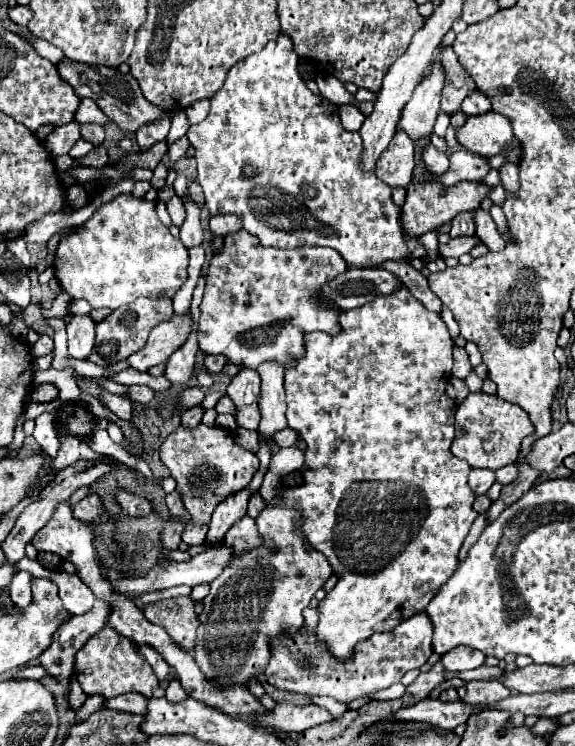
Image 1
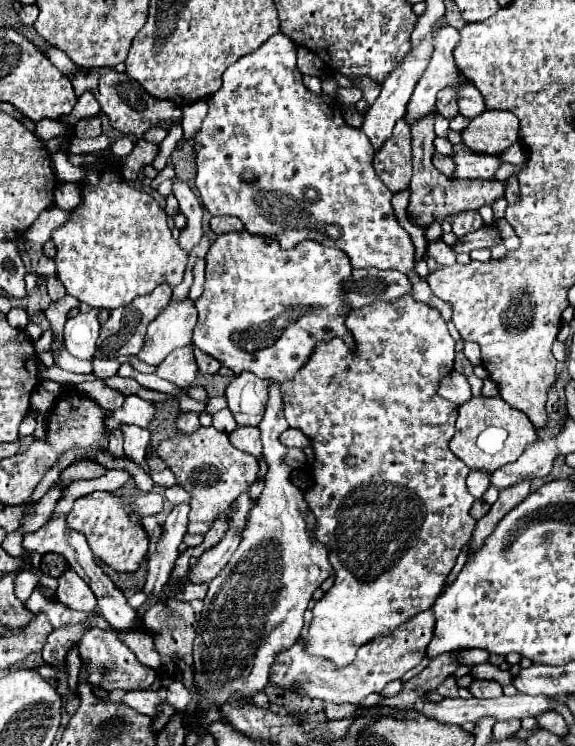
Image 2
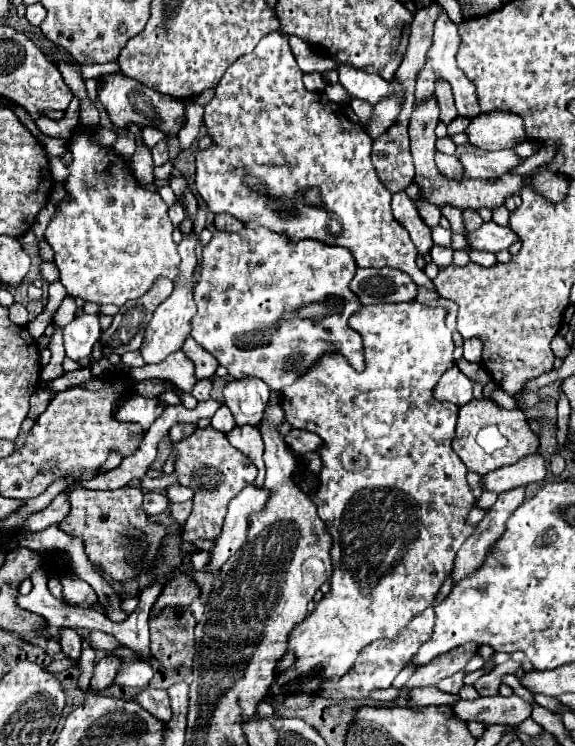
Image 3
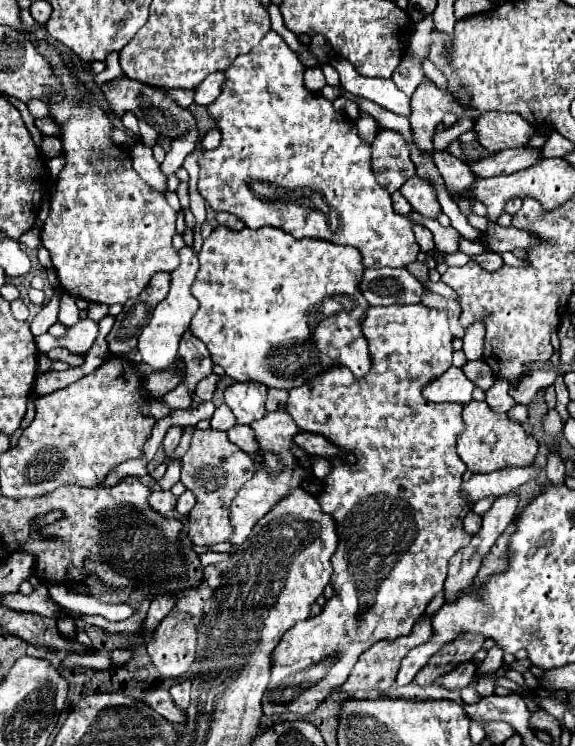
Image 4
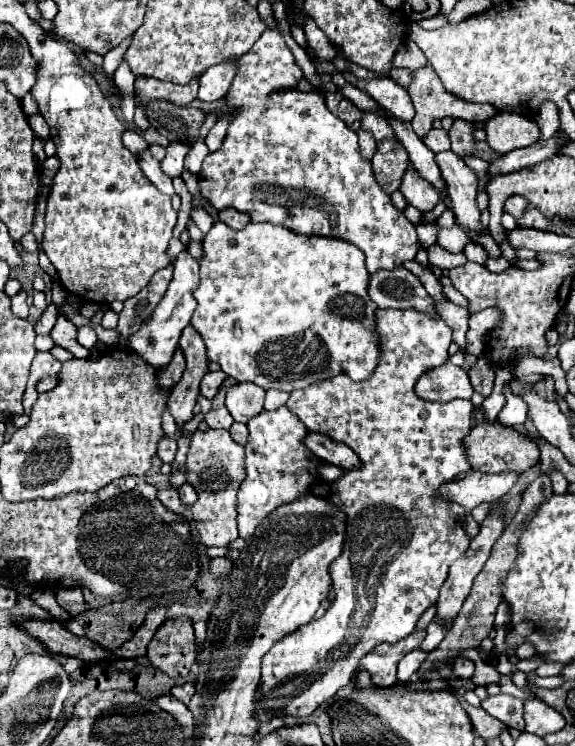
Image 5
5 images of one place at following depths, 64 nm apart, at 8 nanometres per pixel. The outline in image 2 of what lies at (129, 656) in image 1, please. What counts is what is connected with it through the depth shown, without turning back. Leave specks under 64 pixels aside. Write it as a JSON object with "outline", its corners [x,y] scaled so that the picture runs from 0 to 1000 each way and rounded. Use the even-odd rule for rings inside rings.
{"outline":[[[160,842],[150,847],[146,858],[136,863],[136,877],[143,890],[150,890],[150,914],[160,922],[177,922],[184,928],[198,925],[257,925],[264,914],[271,912],[271,901],[233,879],[233,874],[205,855],[198,845],[177,845],[177,842]]]}

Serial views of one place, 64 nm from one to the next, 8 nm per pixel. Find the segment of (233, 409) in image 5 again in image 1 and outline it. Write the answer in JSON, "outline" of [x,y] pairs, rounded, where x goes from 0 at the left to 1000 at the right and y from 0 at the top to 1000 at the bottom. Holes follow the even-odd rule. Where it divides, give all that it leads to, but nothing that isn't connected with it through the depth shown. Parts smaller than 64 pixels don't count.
{"outline":[[[421,493],[397,517],[397,531],[410,542],[410,568],[414,574],[445,576],[452,566],[449,531],[452,531],[452,504],[438,493]]]}

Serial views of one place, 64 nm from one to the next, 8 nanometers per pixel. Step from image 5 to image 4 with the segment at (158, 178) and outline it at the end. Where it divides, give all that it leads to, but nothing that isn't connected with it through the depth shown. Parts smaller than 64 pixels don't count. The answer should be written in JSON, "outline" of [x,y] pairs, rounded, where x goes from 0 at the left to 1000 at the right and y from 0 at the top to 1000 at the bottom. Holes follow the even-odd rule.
{"outline":[[[243,182],[237,185],[237,196],[230,198],[226,204],[226,212],[230,212],[230,223],[233,228],[240,231],[240,236],[257,247],[264,249],[268,255],[278,255],[285,257],[289,255],[289,236],[278,231],[278,220],[268,214],[264,209],[264,198],[250,196]]]}

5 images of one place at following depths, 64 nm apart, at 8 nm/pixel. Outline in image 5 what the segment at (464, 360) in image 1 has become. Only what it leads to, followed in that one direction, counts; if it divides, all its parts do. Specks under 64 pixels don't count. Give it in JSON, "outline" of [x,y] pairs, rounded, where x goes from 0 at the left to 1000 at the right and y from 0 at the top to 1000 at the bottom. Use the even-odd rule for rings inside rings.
{"outline":[[[831,480],[831,485],[814,496],[814,504],[831,528],[852,531],[856,517],[859,517],[859,496],[845,480]]]}

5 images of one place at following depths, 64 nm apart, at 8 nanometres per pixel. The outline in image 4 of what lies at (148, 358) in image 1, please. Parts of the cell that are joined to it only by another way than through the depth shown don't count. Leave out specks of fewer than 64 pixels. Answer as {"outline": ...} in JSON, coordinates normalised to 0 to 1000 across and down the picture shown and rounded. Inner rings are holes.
{"outline":[[[320,330],[313,335],[313,357],[299,365],[299,383],[296,383],[296,394],[289,397],[289,402],[282,402],[268,418],[264,418],[264,426],[261,432],[254,434],[254,440],[247,442],[243,448],[243,456],[240,456],[240,469],[247,475],[247,483],[254,488],[261,488],[264,493],[289,493],[310,475],[310,461],[313,461],[313,453],[320,450],[320,445],[330,440],[330,429],[337,424],[337,418],[344,416],[344,402],[334,397],[330,386],[334,386],[334,378],[341,373],[341,365],[344,365],[344,346],[337,340],[337,335],[330,330]]]}

